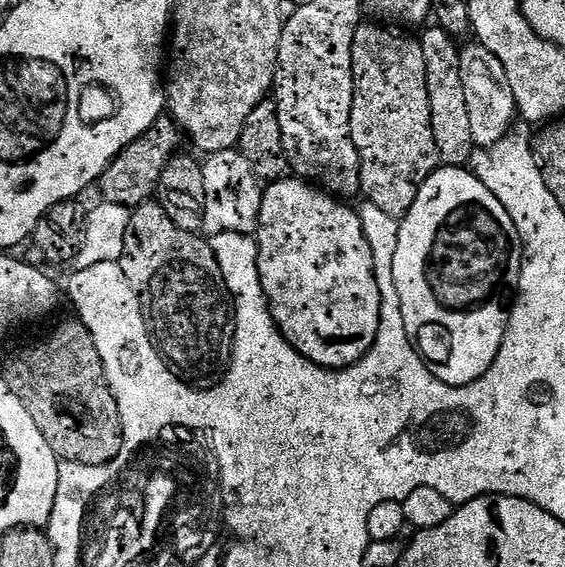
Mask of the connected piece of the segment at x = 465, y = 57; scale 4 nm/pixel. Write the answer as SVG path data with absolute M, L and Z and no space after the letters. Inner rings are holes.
M477 42L471 44L463 45L459 49L460 76L463 79L464 98L467 99L468 119L471 120L474 145L485 150L500 143L513 131L512 124L518 115L515 95L512 94L508 74L505 73L499 58L483 44Z

